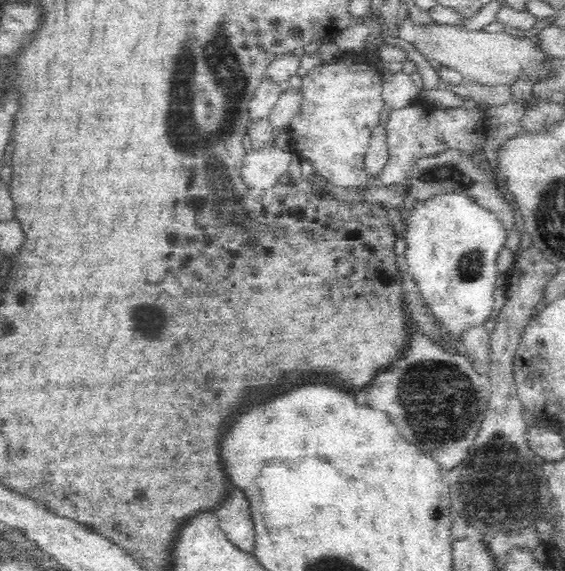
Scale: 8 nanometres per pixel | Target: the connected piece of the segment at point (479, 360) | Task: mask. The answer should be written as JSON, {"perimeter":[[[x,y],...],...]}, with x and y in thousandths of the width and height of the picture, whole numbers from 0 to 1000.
{"perimeter":[[[857,573],[835,574],[819,585],[823,623],[835,644],[850,657],[867,655],[869,585]]]}

